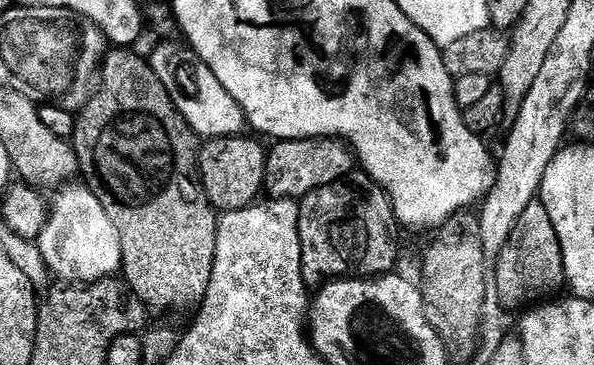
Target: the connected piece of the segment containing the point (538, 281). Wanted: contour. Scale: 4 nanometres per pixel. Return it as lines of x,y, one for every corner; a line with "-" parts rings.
541,201
531,203
522,214
521,221
504,250
499,264
501,269
493,279
493,290
499,295
504,308
531,309
550,300
567,283
567,274
561,253
561,241
549,213

